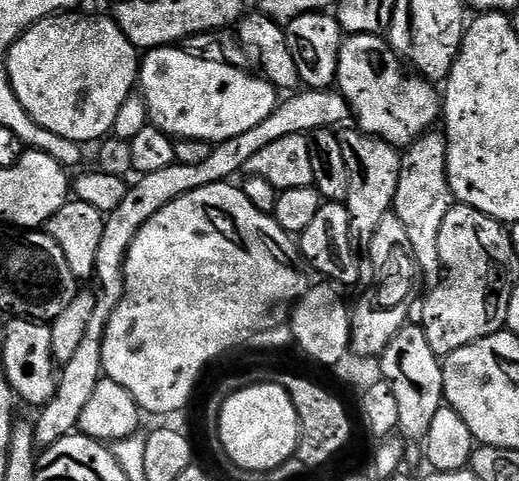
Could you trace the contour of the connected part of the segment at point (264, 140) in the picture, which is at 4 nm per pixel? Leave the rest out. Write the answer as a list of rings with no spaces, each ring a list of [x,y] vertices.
[[[302,89],[283,98],[274,112],[264,121],[260,121],[260,125],[256,125],[256,129],[248,129],[248,133],[240,133],[240,137],[232,137],[228,141],[217,144],[208,161],[200,161],[200,165],[173,163],[168,165],[168,169],[159,169],[157,173],[141,176],[137,180],[139,183],[135,187],[133,184],[127,190],[124,201],[105,216],[104,237],[100,239],[100,253],[97,254],[94,270],[102,291],[97,292],[96,309],[92,309],[88,329],[75,355],[61,364],[56,397],[52,397],[52,401],[48,401],[48,405],[37,412],[38,419],[36,418],[34,432],[39,448],[45,449],[56,445],[56,441],[78,431],[80,413],[84,413],[88,401],[92,401],[92,393],[96,393],[96,385],[100,385],[100,381],[104,378],[102,369],[104,333],[108,329],[108,321],[116,305],[120,305],[122,294],[126,291],[126,254],[134,238],[140,233],[140,229],[144,229],[144,225],[152,221],[152,217],[156,217],[156,213],[160,213],[164,205],[176,201],[176,197],[187,195],[196,189],[204,189],[204,185],[216,185],[233,180],[235,178],[233,175],[243,174],[248,161],[252,161],[252,157],[256,157],[260,149],[272,145],[272,141],[280,141],[280,137],[309,136],[316,131],[338,129],[349,124],[346,122],[351,122],[351,119],[350,105],[341,91]]]

